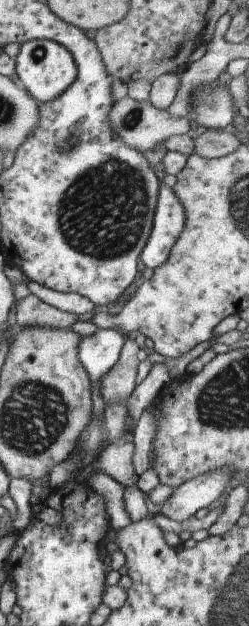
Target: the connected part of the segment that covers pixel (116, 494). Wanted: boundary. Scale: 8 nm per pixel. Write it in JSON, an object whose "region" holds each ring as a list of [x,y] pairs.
{"region":[[[97,471],[91,475],[87,480],[87,484],[95,490],[96,494],[104,498],[105,513],[109,518],[109,527],[118,529],[130,523],[121,500],[124,490],[122,484],[116,482],[102,471]]]}

